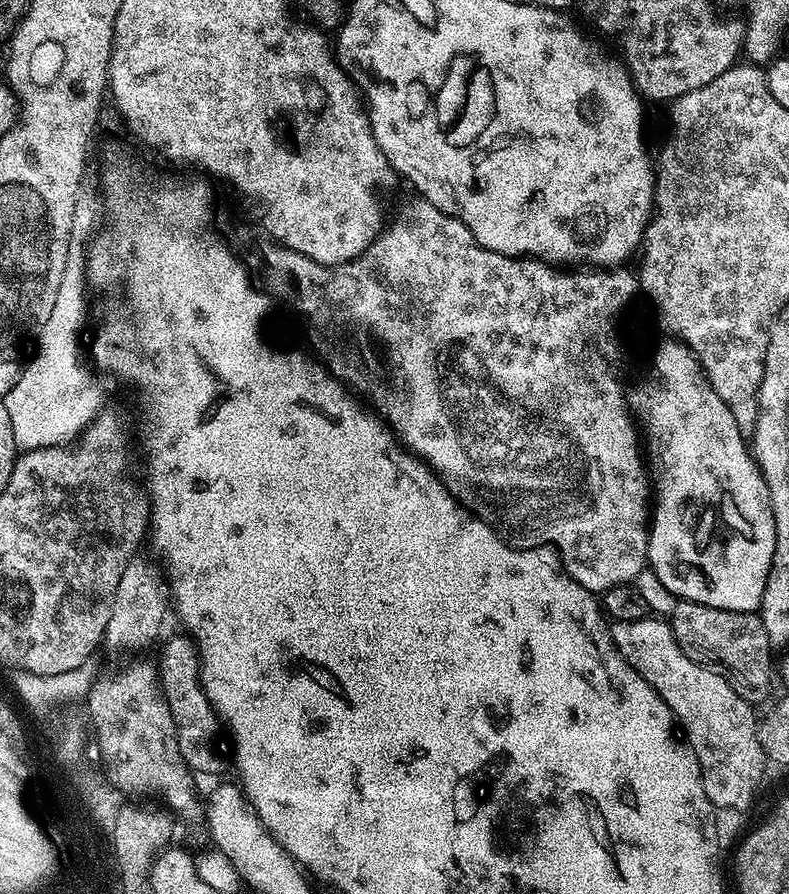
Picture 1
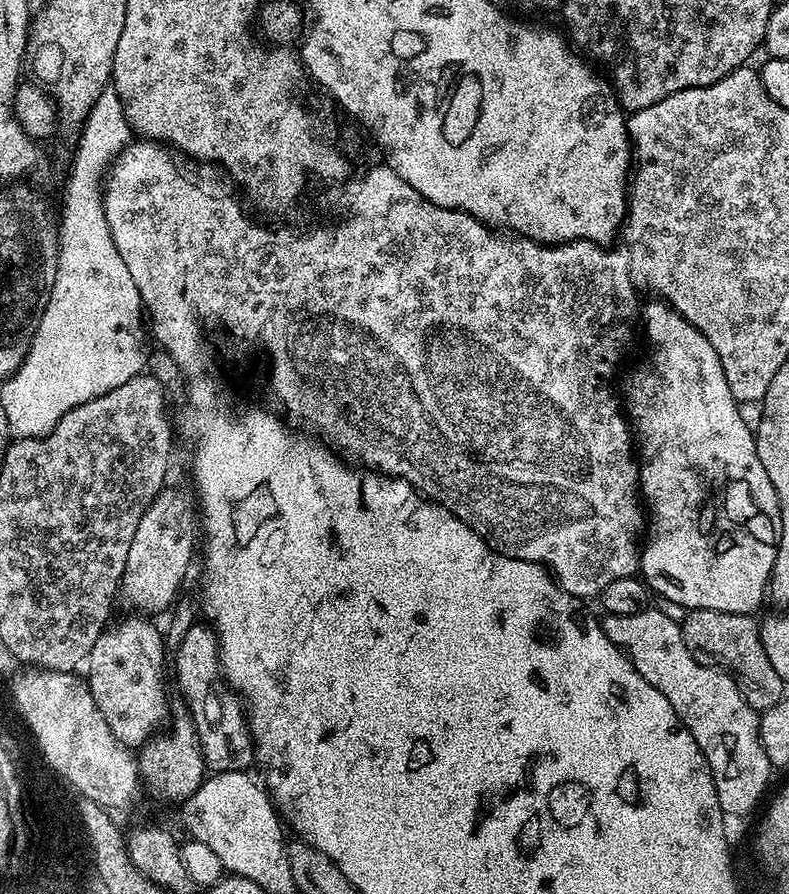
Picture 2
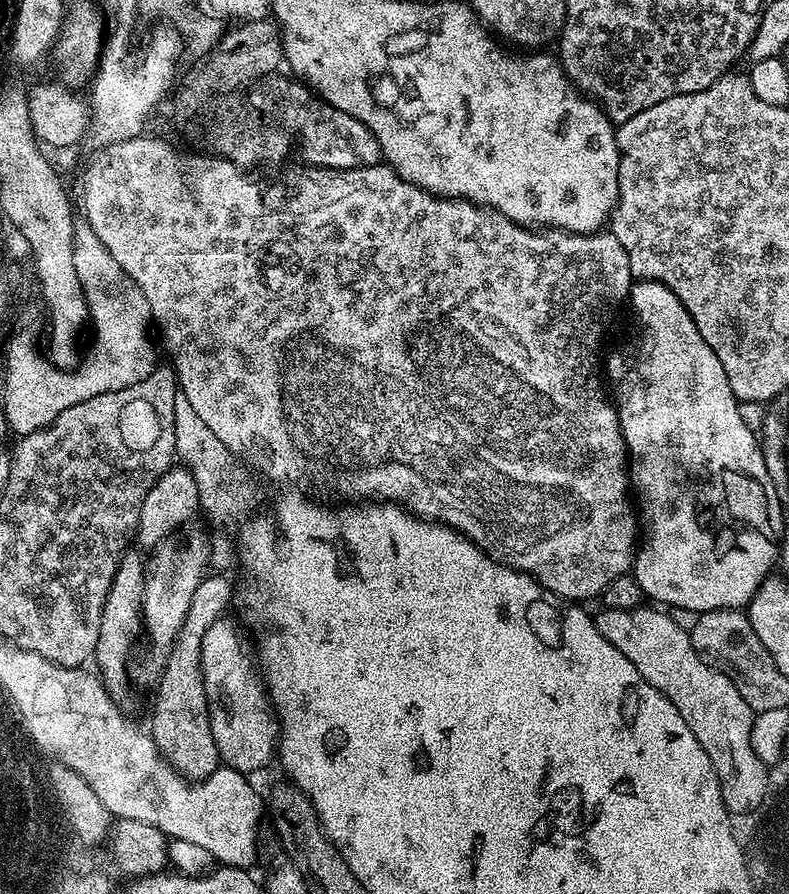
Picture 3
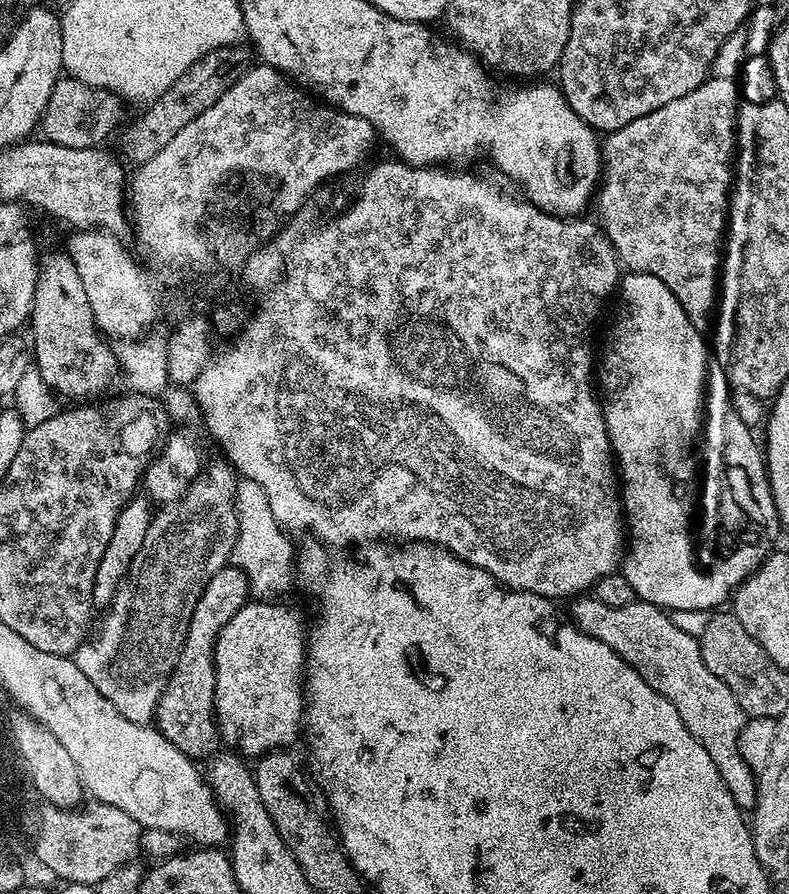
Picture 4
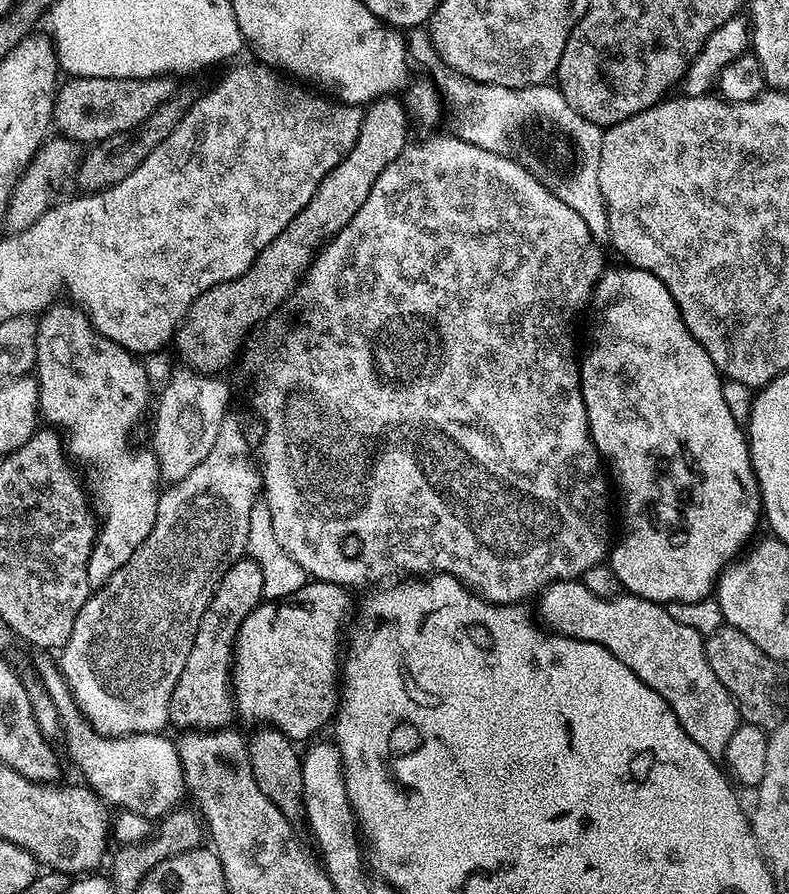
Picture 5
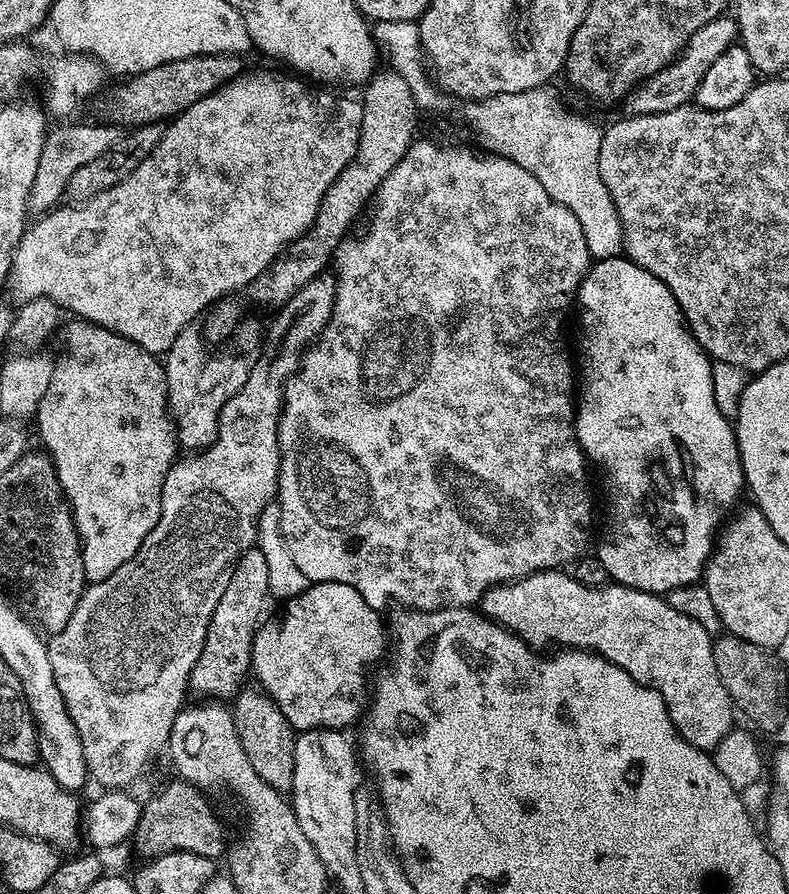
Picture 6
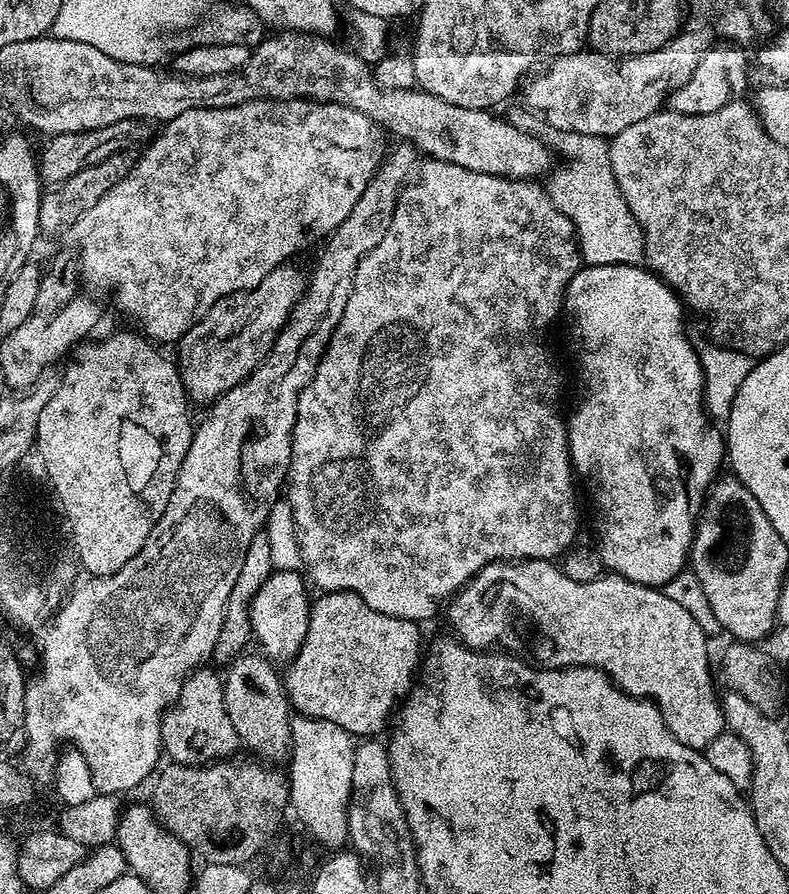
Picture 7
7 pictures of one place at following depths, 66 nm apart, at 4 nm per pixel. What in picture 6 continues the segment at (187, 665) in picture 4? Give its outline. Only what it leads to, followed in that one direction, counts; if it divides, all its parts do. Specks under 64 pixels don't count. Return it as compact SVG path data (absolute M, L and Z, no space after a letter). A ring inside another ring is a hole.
M253 546L240 555L236 569L230 574L226 591L222 598L218 598L218 606L214 606L202 654L194 664L188 683L189 689L200 695L197 697L228 702L240 691L245 683L244 675L249 675L252 666L252 643L256 629L262 623L260 615L264 612L264 603L270 600L269 586L270 573L266 557L258 546Z

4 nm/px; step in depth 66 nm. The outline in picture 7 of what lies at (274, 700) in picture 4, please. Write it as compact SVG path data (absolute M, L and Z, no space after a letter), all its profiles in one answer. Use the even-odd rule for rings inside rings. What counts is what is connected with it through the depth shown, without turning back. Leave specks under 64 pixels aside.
M324 592L311 601L309 626L301 648L283 673L289 705L301 716L329 719L353 738L376 738L389 727L394 709L412 691L422 664L421 625L415 620L382 614L353 592Z

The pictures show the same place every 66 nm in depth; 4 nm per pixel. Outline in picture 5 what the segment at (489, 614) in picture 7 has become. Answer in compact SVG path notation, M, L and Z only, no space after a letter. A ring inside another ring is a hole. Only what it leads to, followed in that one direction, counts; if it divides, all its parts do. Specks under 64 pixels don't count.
M560 580L557 584L551 584L549 588L539 593L539 600L541 616L539 619L553 633L569 636L575 640L593 640L598 646L610 650L610 654L626 662L626 666L630 666L630 670L634 670L634 674L638 674L638 678L642 678L642 682L646 682L650 690L654 690L665 700L670 710L674 710L682 730L686 730L686 734L690 734L690 738L698 742L698 746L702 746L706 754L710 754L713 758L723 757L726 742L730 742L730 737L742 721L736 703L732 701L732 695L728 693L726 686L722 686L722 682L718 682L718 674L710 670L710 662L704 649L705 637L700 636L698 630L690 630L690 626L674 622L667 607L654 600L643 600L640 596L631 594L621 594L612 600L607 600L595 597L584 583L574 580Z

